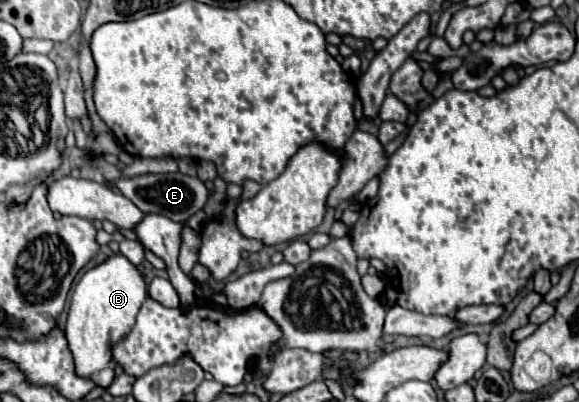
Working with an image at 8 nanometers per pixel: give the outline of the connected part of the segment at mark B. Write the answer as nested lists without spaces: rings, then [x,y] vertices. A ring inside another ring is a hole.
[[[113,254],[105,262],[87,270],[75,286],[71,298],[71,310],[65,324],[69,348],[75,358],[75,370],[79,376],[91,378],[97,386],[111,386],[111,346],[131,330],[141,304],[147,298],[147,284],[143,274],[123,254]]]

